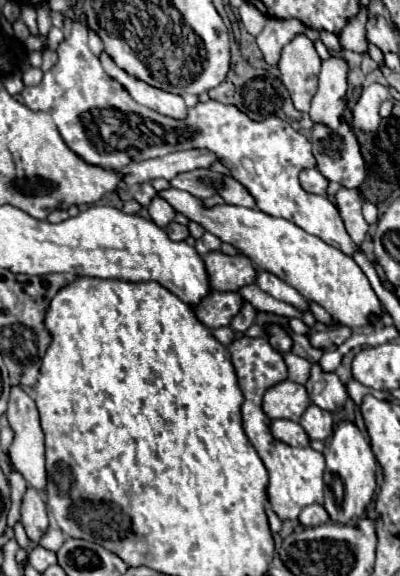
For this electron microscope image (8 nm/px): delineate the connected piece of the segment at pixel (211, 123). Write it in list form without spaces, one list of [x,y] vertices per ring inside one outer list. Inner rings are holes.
[[[77,20],[73,22],[69,38],[57,46],[55,66],[43,74],[43,80],[37,86],[27,86],[21,96],[23,102],[27,100],[27,108],[51,114],[69,150],[91,166],[117,170],[127,166],[131,160],[147,160],[179,150],[207,148],[253,194],[261,212],[291,220],[305,232],[319,236],[323,242],[349,256],[357,248],[357,244],[349,238],[335,204],[301,188],[299,172],[315,168],[315,156],[311,152],[311,142],[293,130],[287,120],[269,116],[257,122],[237,106],[223,104],[219,100],[199,102],[189,108],[187,116],[181,120],[145,108],[135,102],[117,80],[103,72],[99,58],[87,46],[87,28]]]

